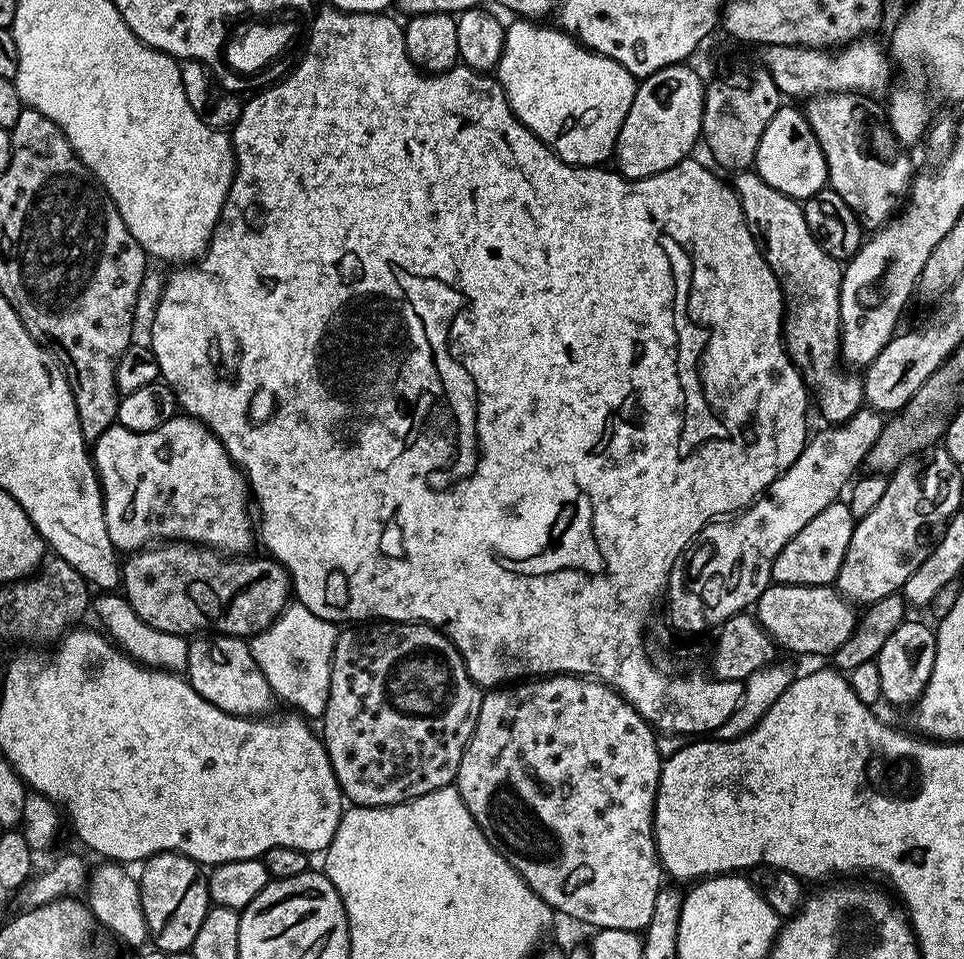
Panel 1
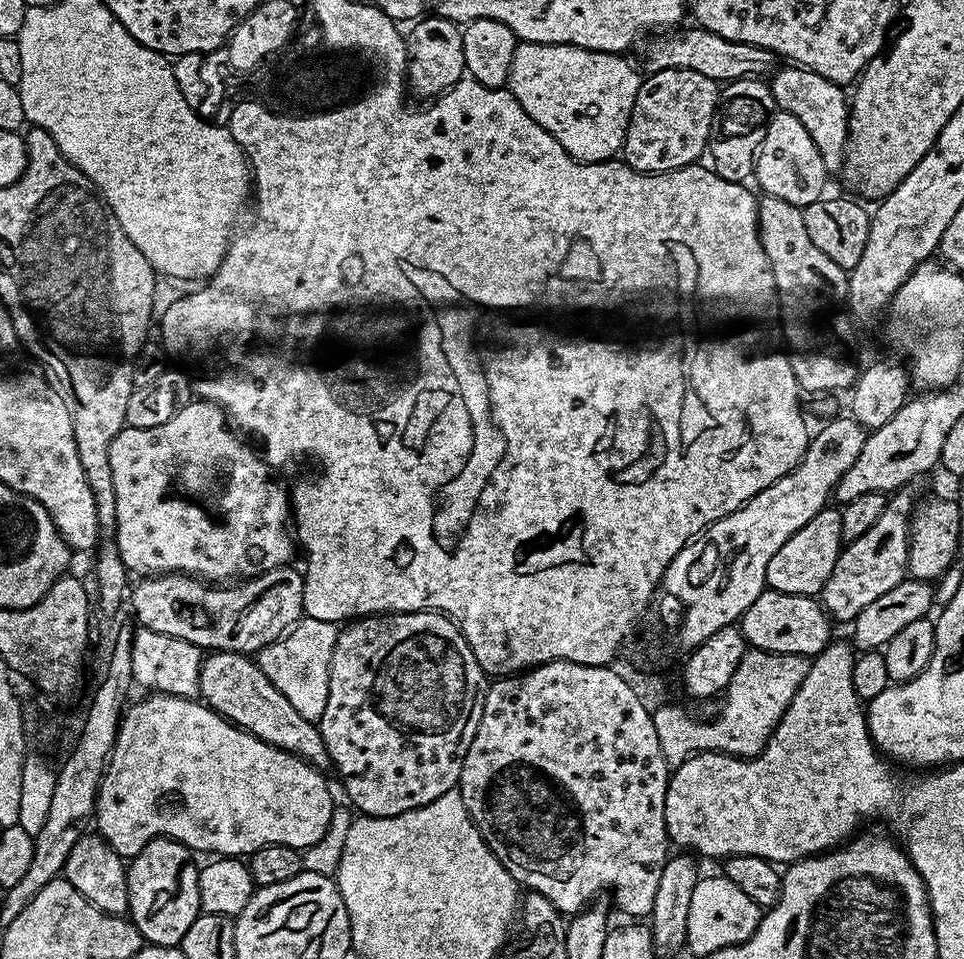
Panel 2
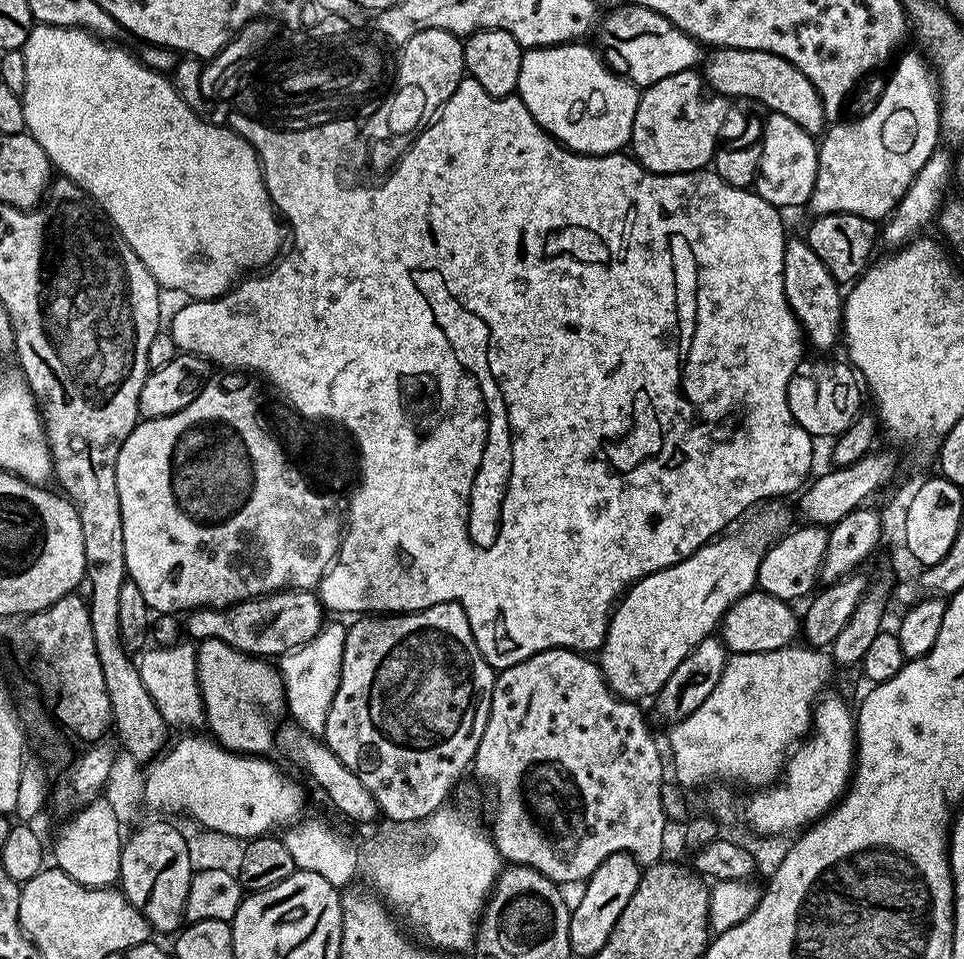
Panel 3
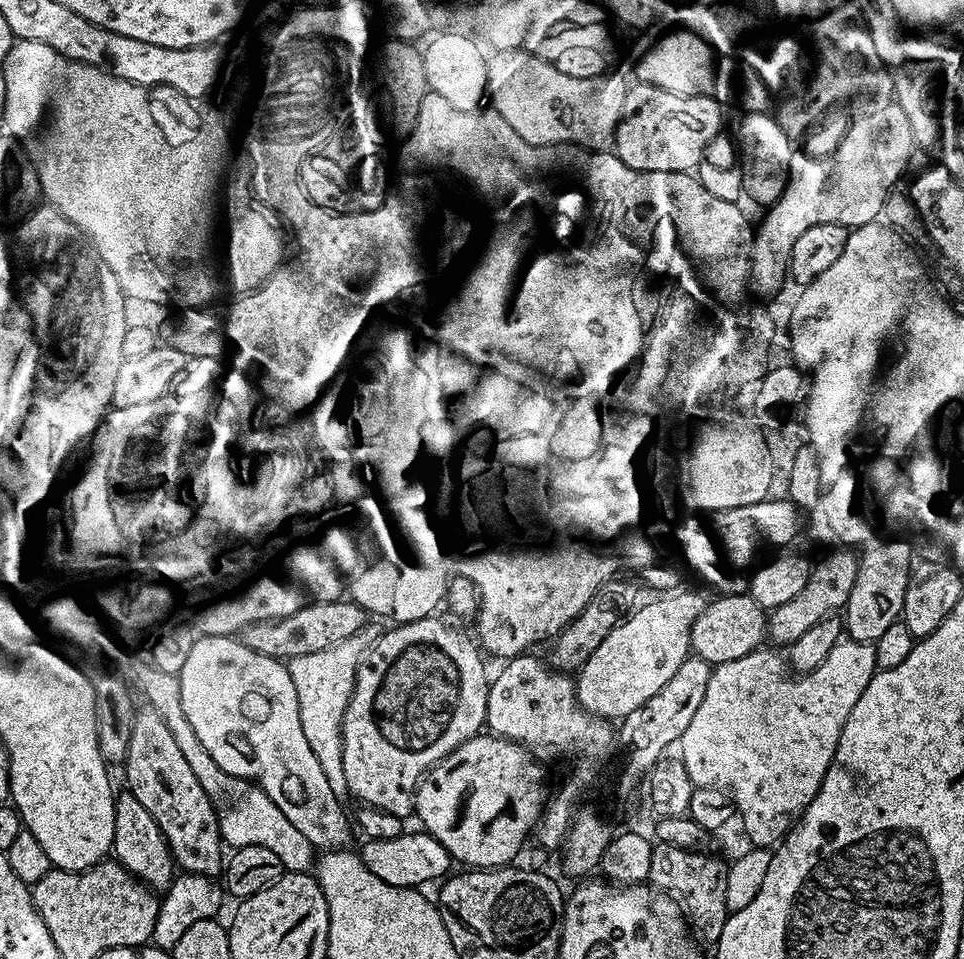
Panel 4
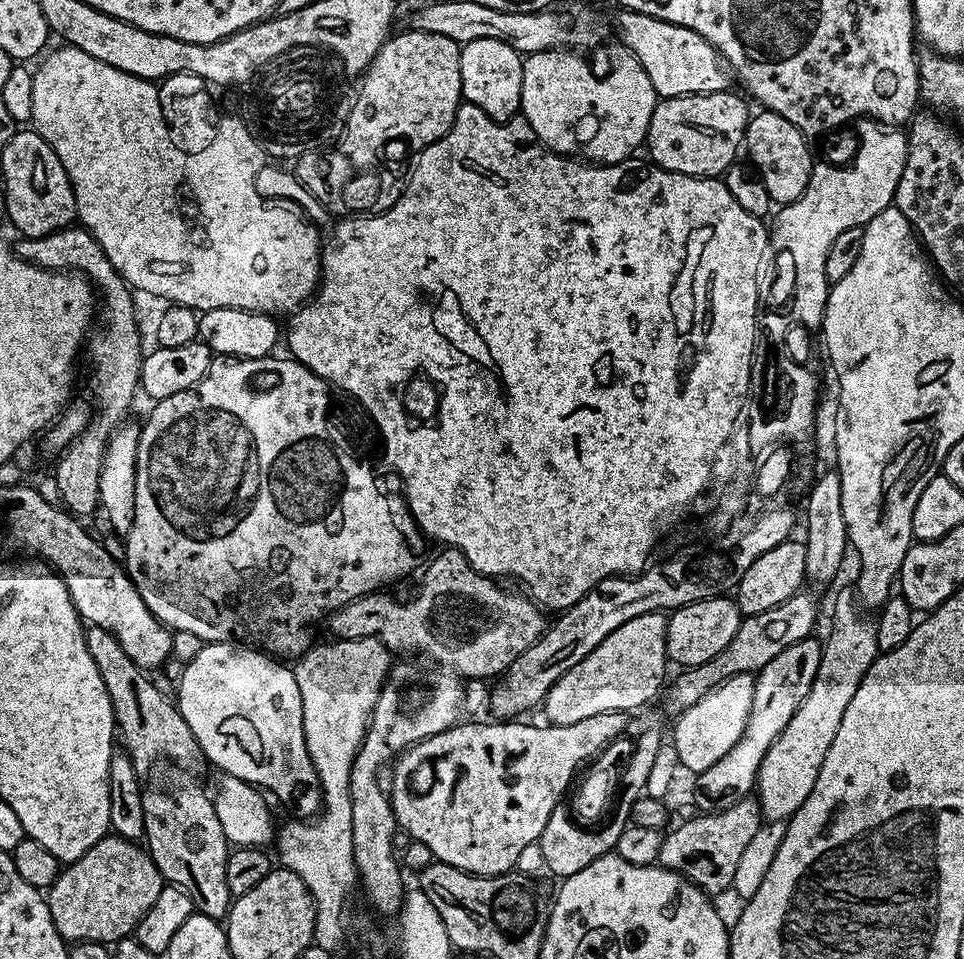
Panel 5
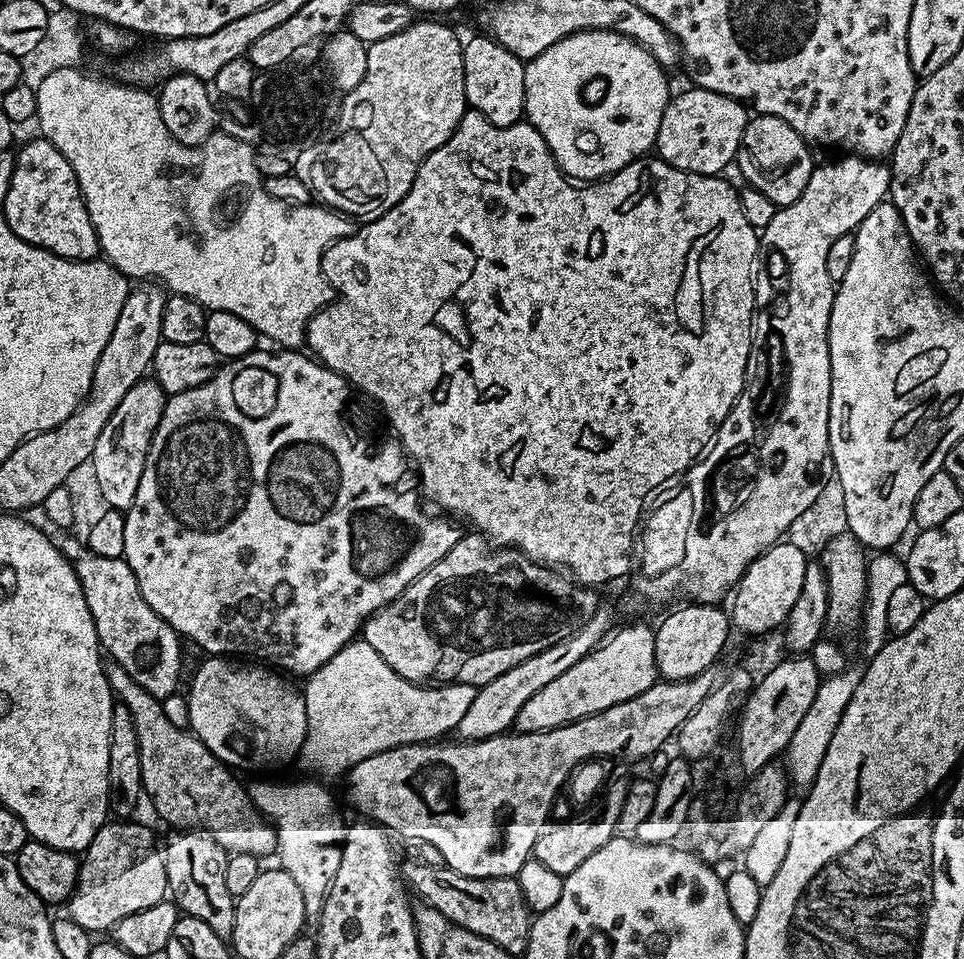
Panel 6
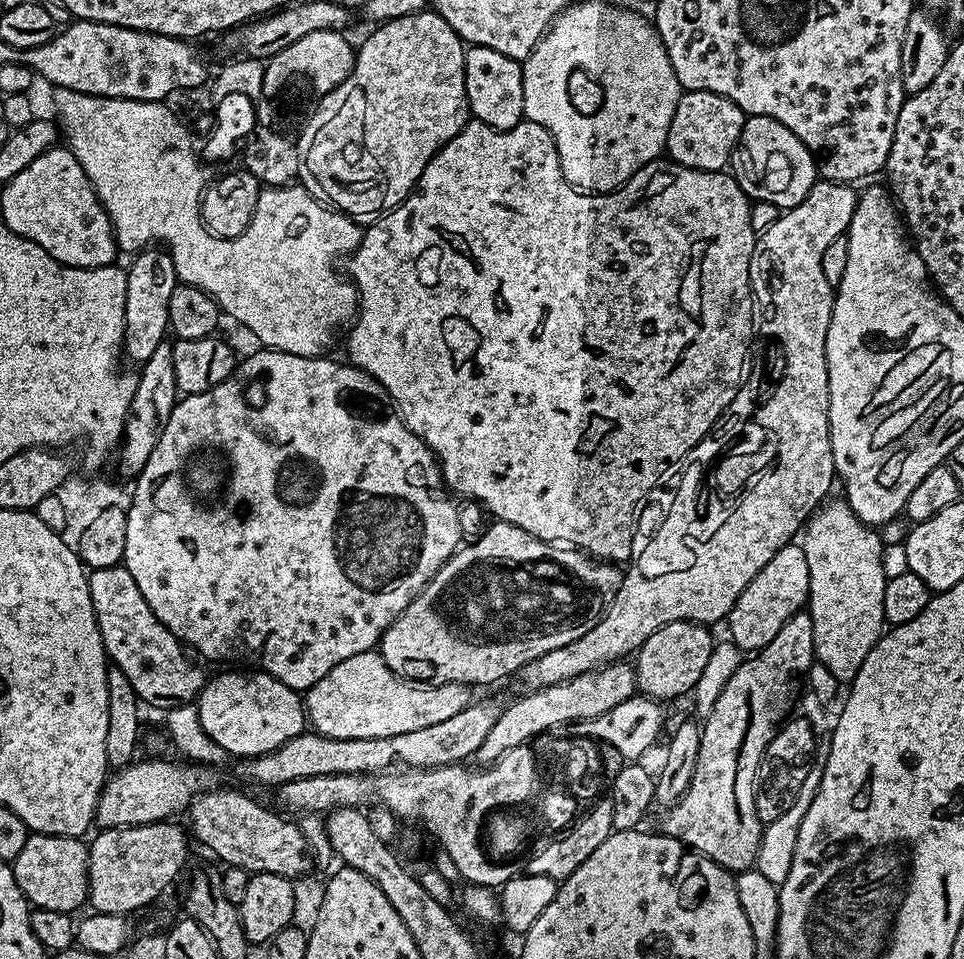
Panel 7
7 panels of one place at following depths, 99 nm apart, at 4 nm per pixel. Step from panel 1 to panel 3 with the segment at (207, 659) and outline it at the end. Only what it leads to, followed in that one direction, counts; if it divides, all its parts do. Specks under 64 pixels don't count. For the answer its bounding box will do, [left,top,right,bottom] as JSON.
[277,722,380,824]

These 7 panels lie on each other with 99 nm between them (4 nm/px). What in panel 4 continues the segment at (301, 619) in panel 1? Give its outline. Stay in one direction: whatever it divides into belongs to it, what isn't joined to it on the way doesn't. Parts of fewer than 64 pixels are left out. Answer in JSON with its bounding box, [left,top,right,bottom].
[287,626,374,798]

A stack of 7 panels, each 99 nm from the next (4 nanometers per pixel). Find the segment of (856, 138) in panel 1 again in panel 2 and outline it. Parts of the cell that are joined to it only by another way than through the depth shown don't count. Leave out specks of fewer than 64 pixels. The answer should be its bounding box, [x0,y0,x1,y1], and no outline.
[770,67,850,173]

